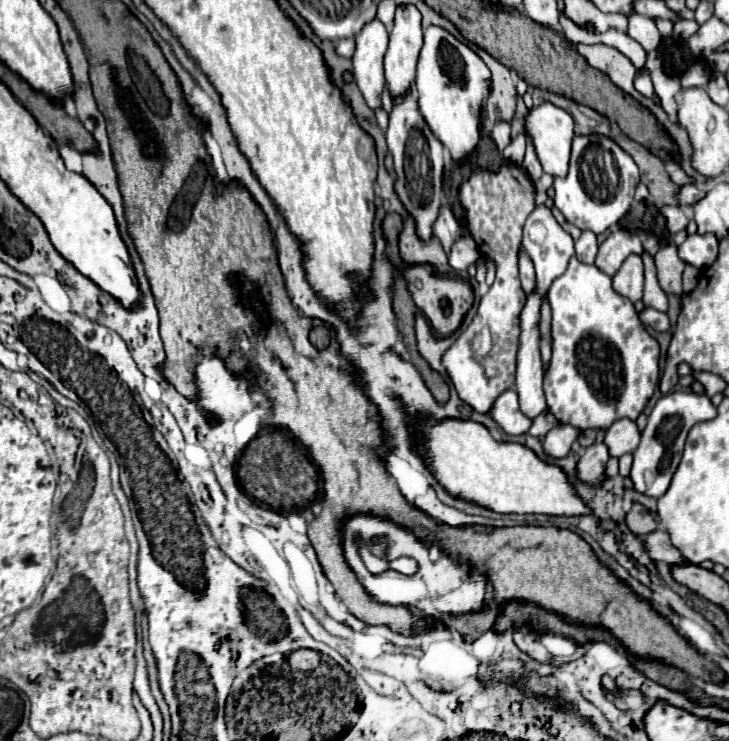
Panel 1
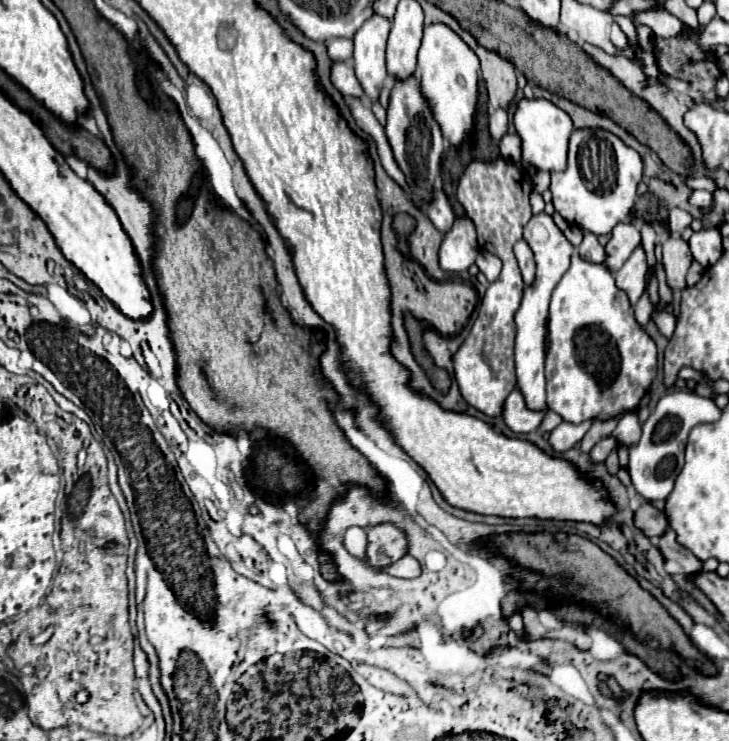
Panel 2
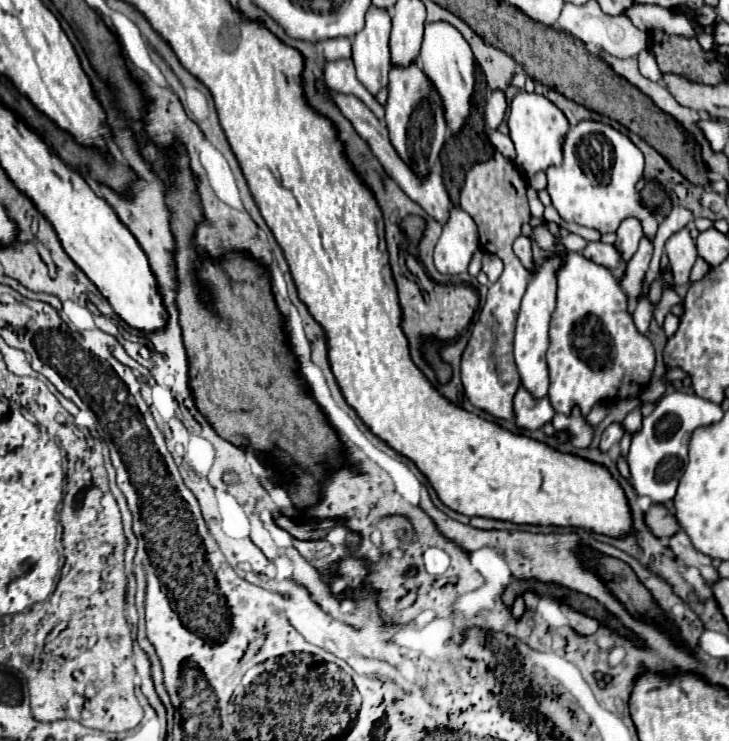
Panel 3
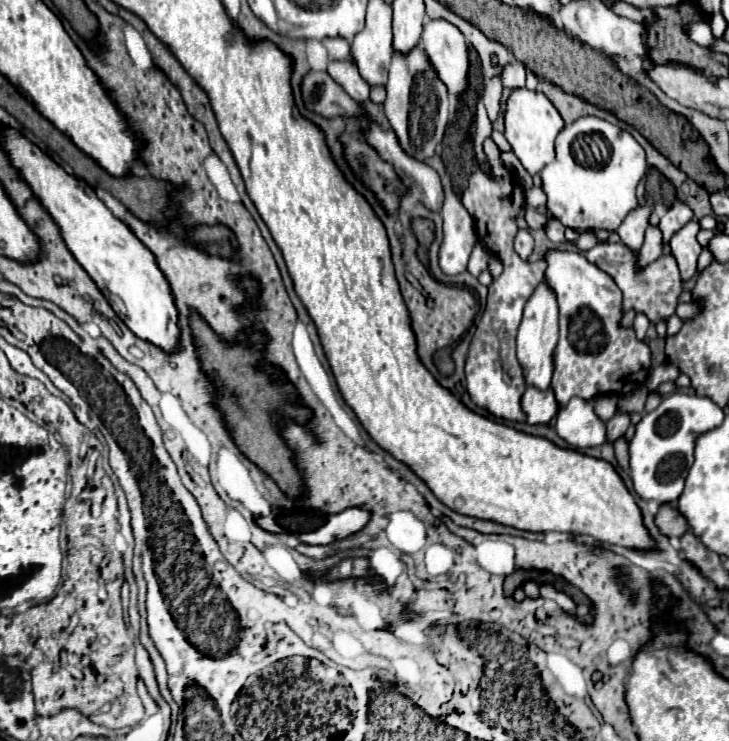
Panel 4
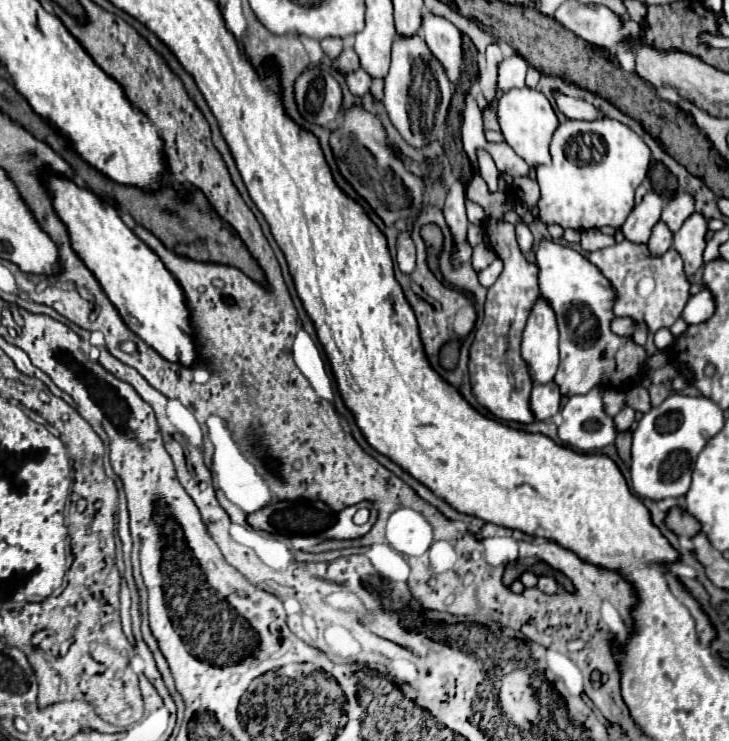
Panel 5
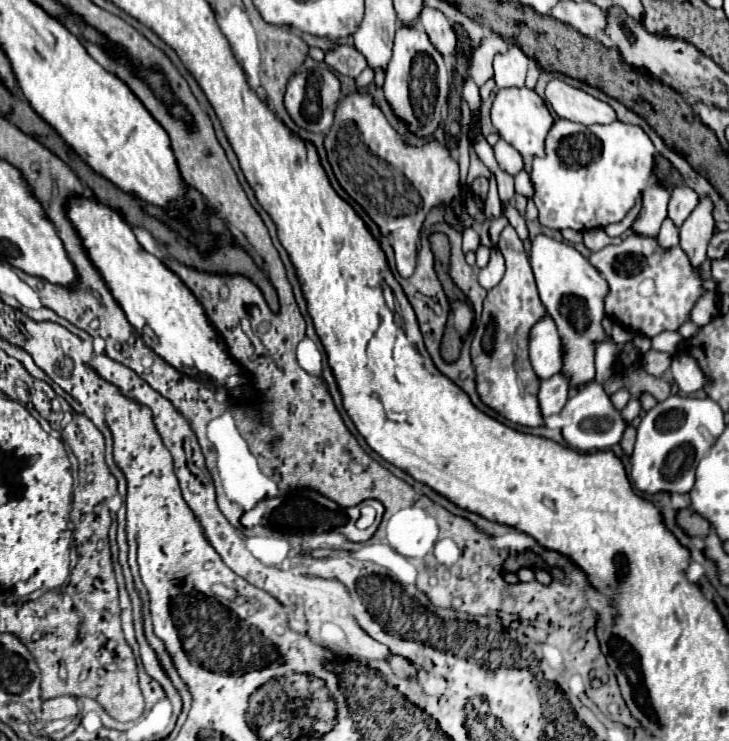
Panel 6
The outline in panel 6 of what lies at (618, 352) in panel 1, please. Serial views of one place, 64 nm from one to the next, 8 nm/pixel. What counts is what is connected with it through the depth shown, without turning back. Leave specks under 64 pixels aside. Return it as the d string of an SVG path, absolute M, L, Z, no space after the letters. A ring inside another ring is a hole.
M542 234L532 240L530 262L536 276L540 300L558 326L558 334L562 340L562 374L570 376L568 378L570 388L584 386L596 376L594 368L596 344L612 340L602 328L602 320L608 316L604 310L604 298L608 296L608 282L578 250Z

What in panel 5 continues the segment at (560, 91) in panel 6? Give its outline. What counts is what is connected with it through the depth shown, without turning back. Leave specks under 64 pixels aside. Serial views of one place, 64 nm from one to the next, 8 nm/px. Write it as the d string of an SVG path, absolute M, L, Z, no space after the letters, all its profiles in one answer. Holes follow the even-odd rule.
M556 94L556 102L560 106L560 110L572 118L572 120L596 120L596 118L604 118L592 104L588 104L586 100L578 100L566 94Z

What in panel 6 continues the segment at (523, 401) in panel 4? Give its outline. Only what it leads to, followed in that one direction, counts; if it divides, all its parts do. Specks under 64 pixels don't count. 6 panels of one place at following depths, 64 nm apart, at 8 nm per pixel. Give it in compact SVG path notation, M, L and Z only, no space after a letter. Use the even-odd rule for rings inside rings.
M556 374L548 380L542 380L540 390L538 390L540 414L544 418L552 416L552 414L558 414L568 400L568 390L570 390L568 376L564 376L564 374Z

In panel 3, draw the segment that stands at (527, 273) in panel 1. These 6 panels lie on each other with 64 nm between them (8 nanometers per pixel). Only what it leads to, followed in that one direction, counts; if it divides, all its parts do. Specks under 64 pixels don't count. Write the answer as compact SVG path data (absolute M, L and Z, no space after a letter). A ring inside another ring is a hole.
M520 236L516 242L514 242L514 254L520 258L522 266L526 270L532 270L534 268L534 260L532 260L532 242L526 238L526 236Z

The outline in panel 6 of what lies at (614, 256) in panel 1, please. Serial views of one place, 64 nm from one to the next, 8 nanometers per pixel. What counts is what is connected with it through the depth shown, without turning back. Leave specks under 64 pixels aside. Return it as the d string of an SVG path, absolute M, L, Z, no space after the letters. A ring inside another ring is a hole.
M652 184L650 188L646 188L644 198L642 198L642 210L636 216L636 220L632 222L630 230L638 236L654 238L656 232L660 230L660 224L666 218L668 196L670 196L670 192L660 184Z

